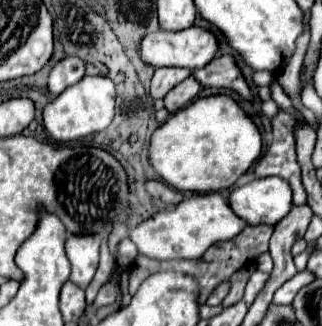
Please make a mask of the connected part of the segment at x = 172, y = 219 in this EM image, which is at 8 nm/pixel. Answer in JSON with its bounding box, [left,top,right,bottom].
[131,193,247,259]

